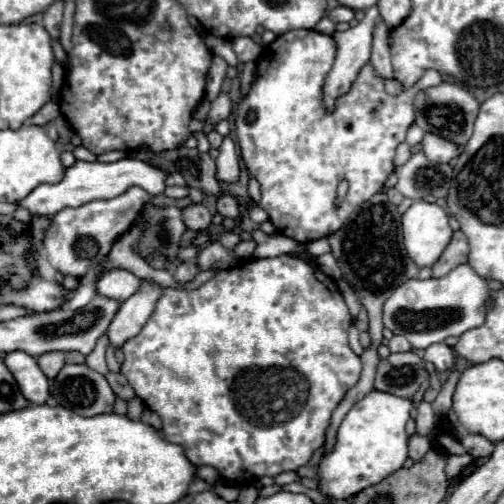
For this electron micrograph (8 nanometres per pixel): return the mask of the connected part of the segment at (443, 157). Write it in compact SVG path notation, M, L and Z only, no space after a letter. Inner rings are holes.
M425 134L423 142L421 142L421 150L429 160L435 160L439 164L449 162L451 158L455 158L459 154L457 144L451 144L451 142L447 142L435 134Z

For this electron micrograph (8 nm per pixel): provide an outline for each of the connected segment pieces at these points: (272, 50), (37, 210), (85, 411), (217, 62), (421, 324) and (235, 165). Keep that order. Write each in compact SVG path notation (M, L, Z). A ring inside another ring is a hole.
M291 30L277 36L257 58L251 90L235 110L235 132L243 162L249 168L249 174L261 184L259 206L269 214L279 234L295 238L303 244L337 232L355 212L355 208L359 208L359 204L381 192L387 176L395 170L395 148L405 142L405 134L415 122L415 92L443 82L443 76L437 70L427 70L411 90L391 96L383 88L383 80L373 74L373 68L365 66L355 80L351 94L341 96L337 100L337 110L327 114L323 112L321 104L321 86L333 66L333 60L335 42L327 34L317 30ZM343 178L349 180L349 192L343 202L337 204L337 184Z
M125 158L119 162L111 162L111 164L77 160L71 168L65 170L65 176L59 184L37 186L25 200L21 200L21 206L27 208L31 214L53 216L55 212L59 212L63 208L77 208L79 204L87 204L91 200L105 200L111 196L121 196L131 186L139 186L145 192L149 192L151 196L157 196L157 194L163 194L163 190L167 188L165 180L167 180L167 172L163 172L161 168L155 168L143 160L135 160L135 158Z
M65 364L51 386L51 396L59 406L73 410L79 416L97 416L113 412L115 394L105 376L89 366Z
M213 56L213 64L209 68L209 76L207 76L207 90L205 90L205 98L217 98L225 80L225 72L227 72L227 62L221 56Z
M461 264L443 278L411 278L403 282L383 306L383 324L393 334L405 336L415 350L423 350L449 336L461 336L463 332L481 326L489 296L491 290L487 282L469 264Z
M227 136L219 148L217 156L217 178L223 182L237 182L239 180L239 160L235 154L235 144Z

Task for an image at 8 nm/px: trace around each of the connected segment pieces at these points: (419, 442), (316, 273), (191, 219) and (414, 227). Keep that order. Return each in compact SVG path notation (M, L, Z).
M413 436L409 440L409 458L413 462L421 462L429 450L431 450L431 440L427 436Z
M291 254L277 258L251 258L229 270L217 272L209 282L205 282L195 290L165 288L163 296L157 300L155 312L151 314L143 330L135 338L123 344L125 362L121 366L121 374L127 378L127 382L133 386L137 396L145 402L145 406L161 416L163 438L171 444L179 444L191 464L213 466L215 470L219 470L223 480L233 484L245 484L251 482L253 478L263 478L263 476L273 478L281 472L297 472L301 466L307 466L311 456L323 446L325 428L329 426L331 412L337 408L345 392L359 382L361 360L347 344L349 326L351 326L351 314L341 298L337 284L319 268L313 268L309 262Z
M193 204L183 210L183 218L189 230L205 230L211 226L211 212L203 204Z
M421 200L413 202L411 208L403 214L401 226L407 254L419 268L433 266L453 234L447 212L437 204Z

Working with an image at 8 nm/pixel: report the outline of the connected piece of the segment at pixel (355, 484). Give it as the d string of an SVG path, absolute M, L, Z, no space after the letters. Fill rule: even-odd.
M371 390L363 400L355 402L355 406L347 412L347 416L343 418L339 432L337 432L337 444L333 448L331 454L323 456L319 462L319 490L323 494L327 494L329 498L335 500L347 500L357 496L363 488L369 488L373 484L377 484L379 480L387 478L389 474L393 474L395 470L399 470L405 460L407 460L407 434L405 434L405 424L411 418L411 400L407 398L399 398L399 396L391 396L389 392L379 392L379 390Z

